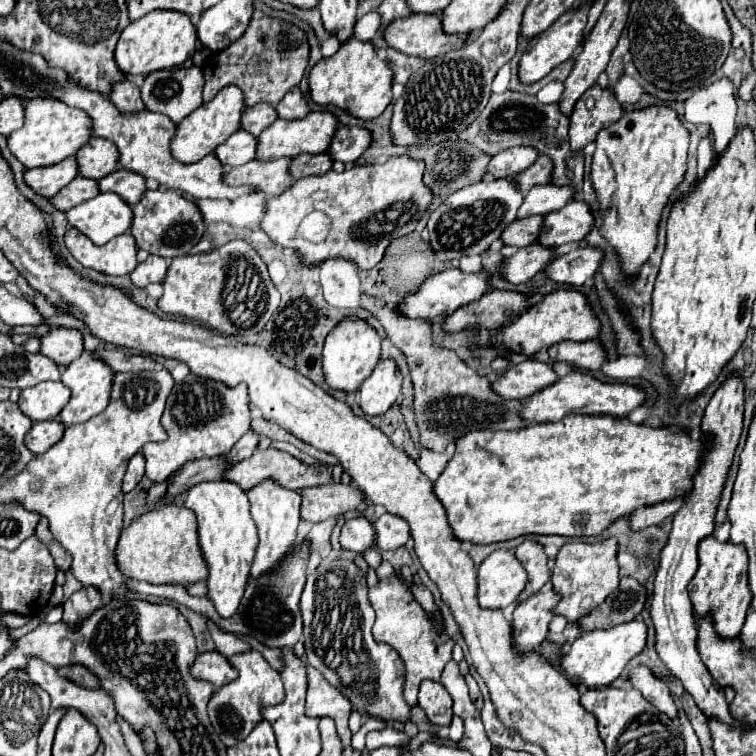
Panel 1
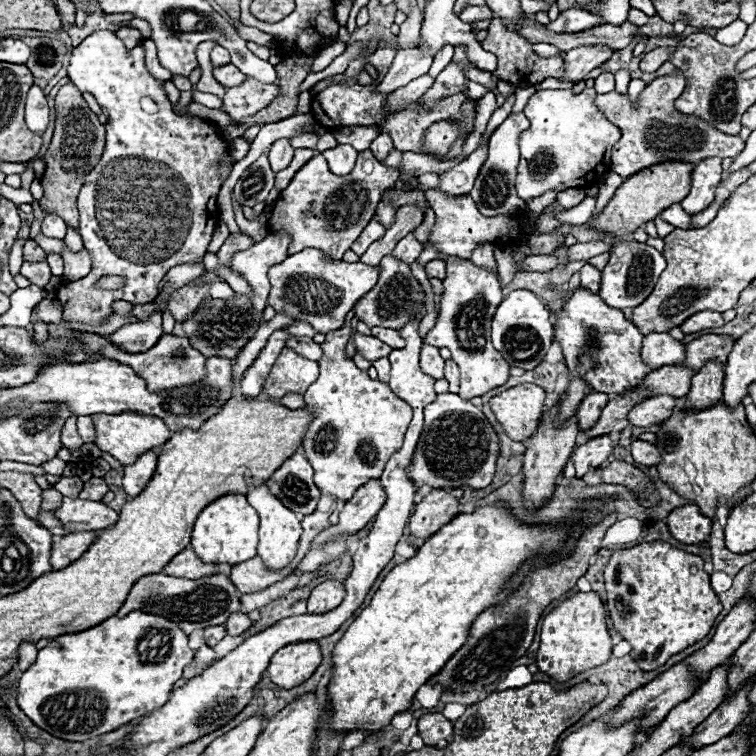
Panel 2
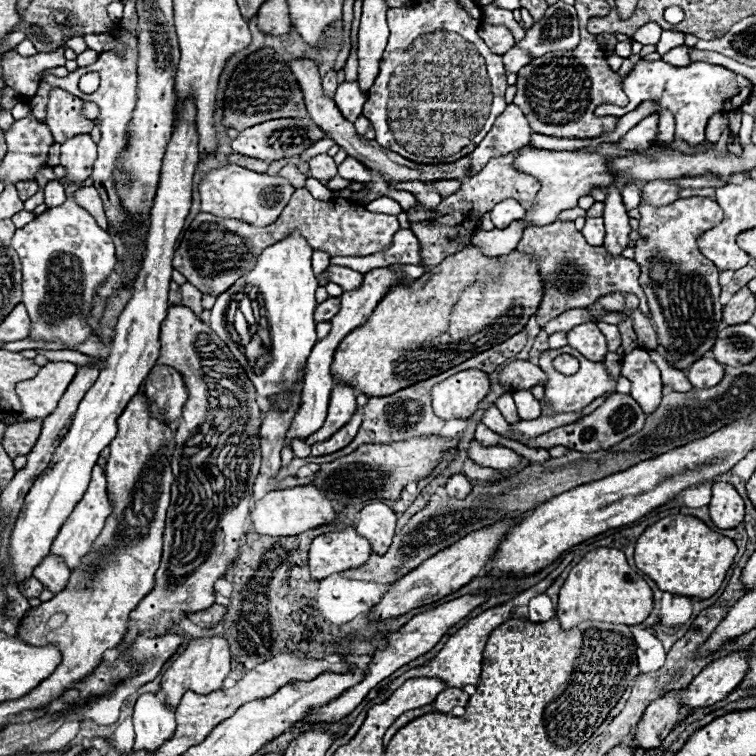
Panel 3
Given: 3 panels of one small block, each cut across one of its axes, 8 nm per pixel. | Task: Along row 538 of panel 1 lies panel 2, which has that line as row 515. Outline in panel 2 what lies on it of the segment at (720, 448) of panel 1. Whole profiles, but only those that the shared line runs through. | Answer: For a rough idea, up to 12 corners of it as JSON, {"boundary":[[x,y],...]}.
{"boundary":[[696,504],[674,508],[666,518],[672,538],[702,542],[712,520]]}

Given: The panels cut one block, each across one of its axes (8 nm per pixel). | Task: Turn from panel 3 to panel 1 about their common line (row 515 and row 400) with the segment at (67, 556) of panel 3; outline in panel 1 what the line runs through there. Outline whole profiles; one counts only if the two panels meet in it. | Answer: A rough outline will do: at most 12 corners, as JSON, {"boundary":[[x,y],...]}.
{"boundary":[[84,350],[62,382],[72,390],[66,426],[100,414],[114,370]]}

